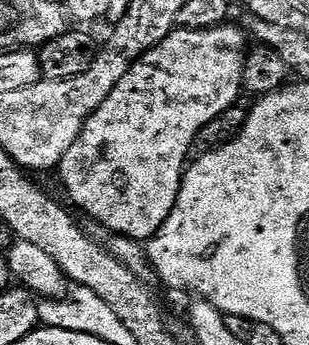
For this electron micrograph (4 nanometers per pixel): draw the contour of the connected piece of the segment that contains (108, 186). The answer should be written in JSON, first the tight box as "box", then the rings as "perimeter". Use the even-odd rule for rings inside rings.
{"box":[59,22,247,242],"perimeter":[[[226,22],[219,28],[195,30],[194,32],[186,28],[177,28],[170,32],[167,38],[163,38],[163,42],[159,42],[159,46],[155,46],[151,50],[144,52],[131,66],[131,70],[127,70],[127,74],[123,74],[123,78],[119,78],[119,86],[115,86],[115,90],[111,90],[111,94],[107,94],[107,98],[91,114],[91,118],[87,118],[87,122],[83,126],[79,138],[73,143],[71,150],[67,150],[67,154],[63,154],[59,165],[61,184],[65,187],[66,194],[69,195],[70,201],[68,200],[68,203],[78,213],[80,213],[79,211],[86,212],[90,216],[88,218],[90,221],[100,224],[102,228],[106,228],[109,232],[118,232],[120,236],[126,236],[132,240],[142,242],[149,241],[161,229],[163,222],[167,222],[167,218],[175,206],[177,195],[181,189],[181,177],[185,175],[187,161],[190,159],[189,151],[192,150],[193,143],[196,142],[201,128],[207,127],[212,120],[219,119],[236,102],[237,95],[242,95],[243,92],[245,58],[247,55],[247,43],[245,44],[245,40],[247,41],[247,36],[241,28],[240,30],[232,28],[231,25],[232,23]]]}

